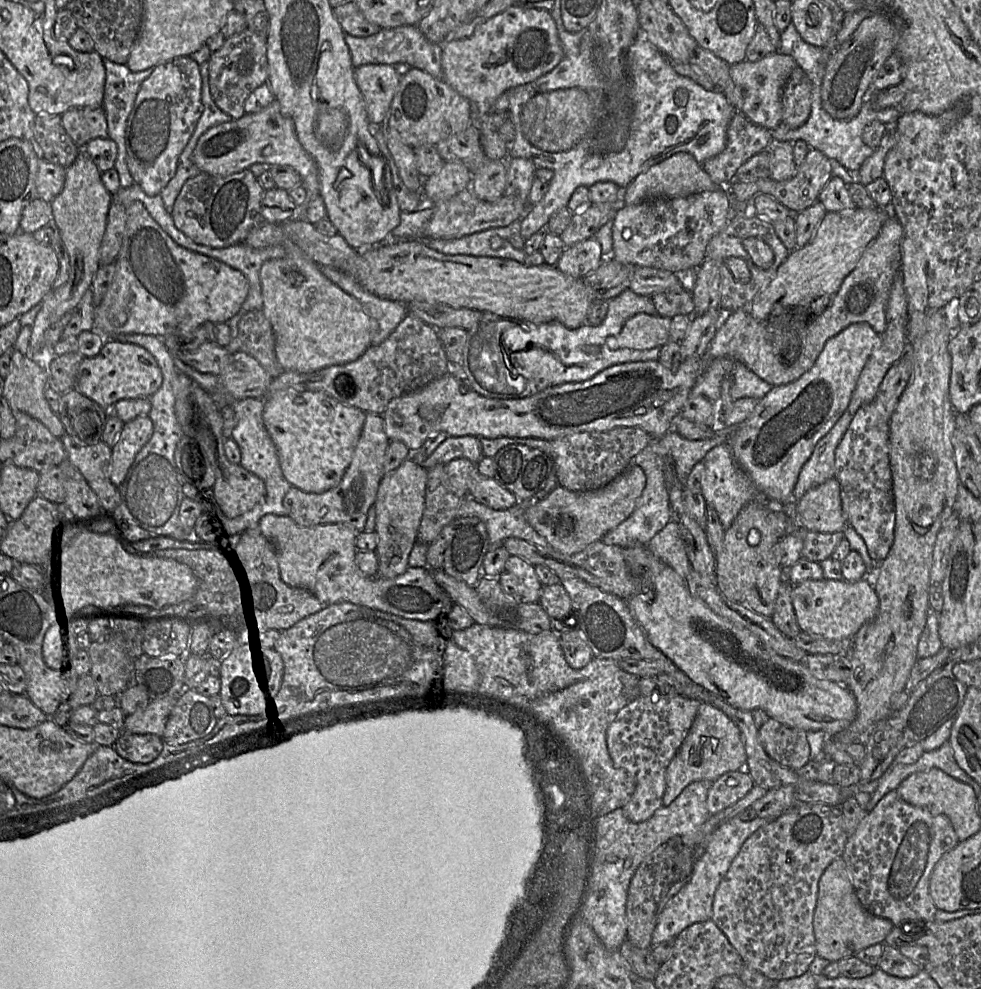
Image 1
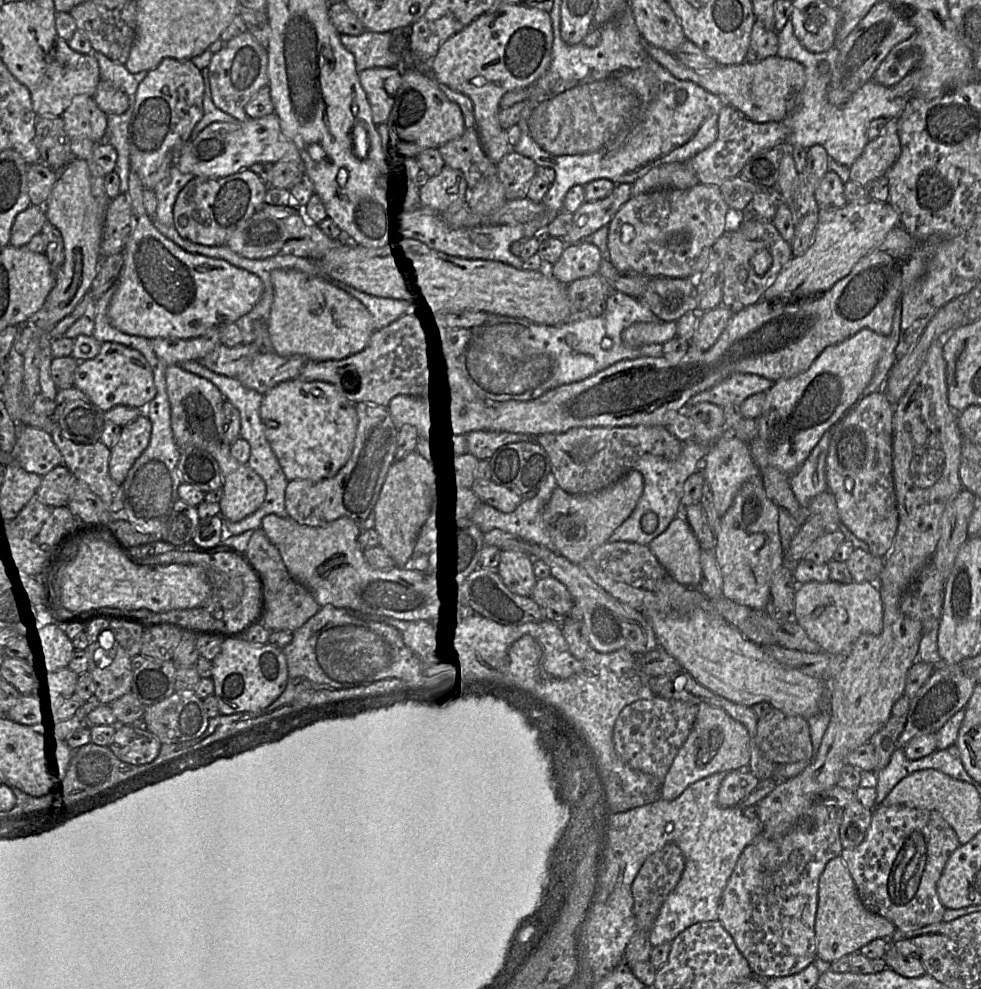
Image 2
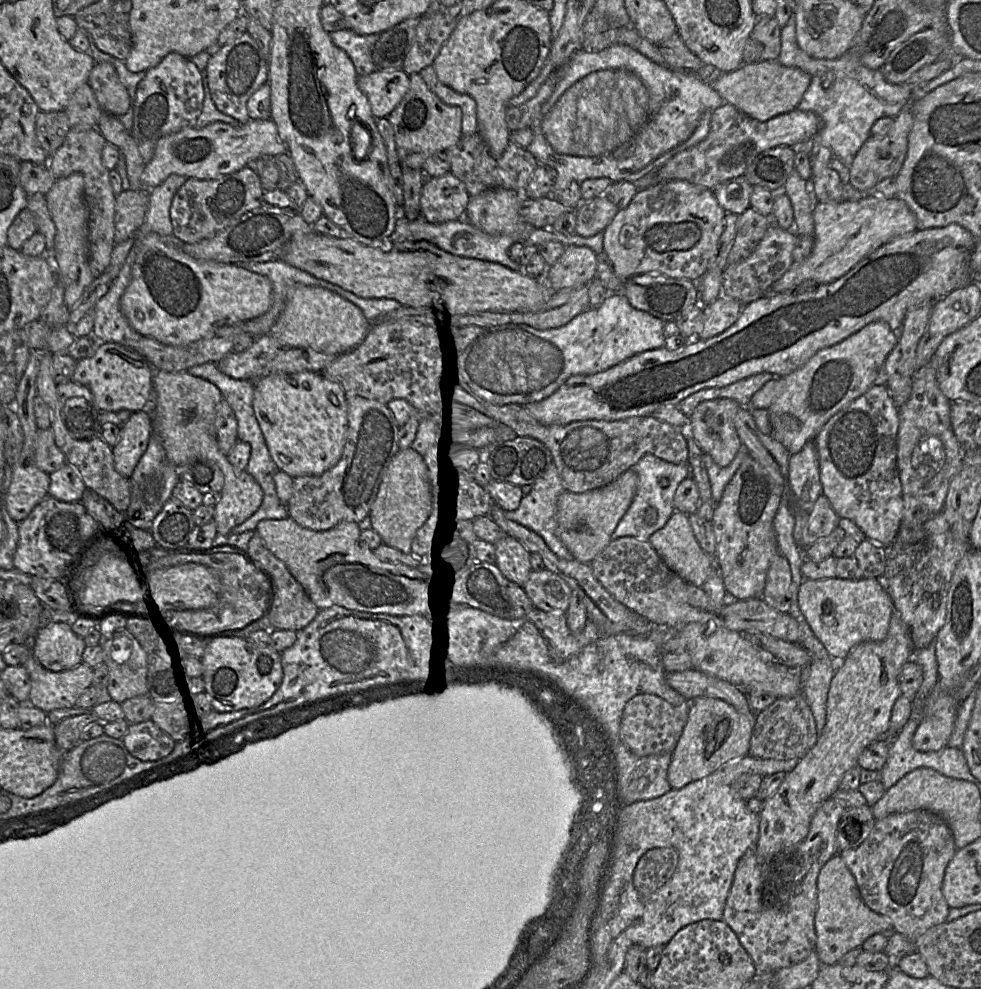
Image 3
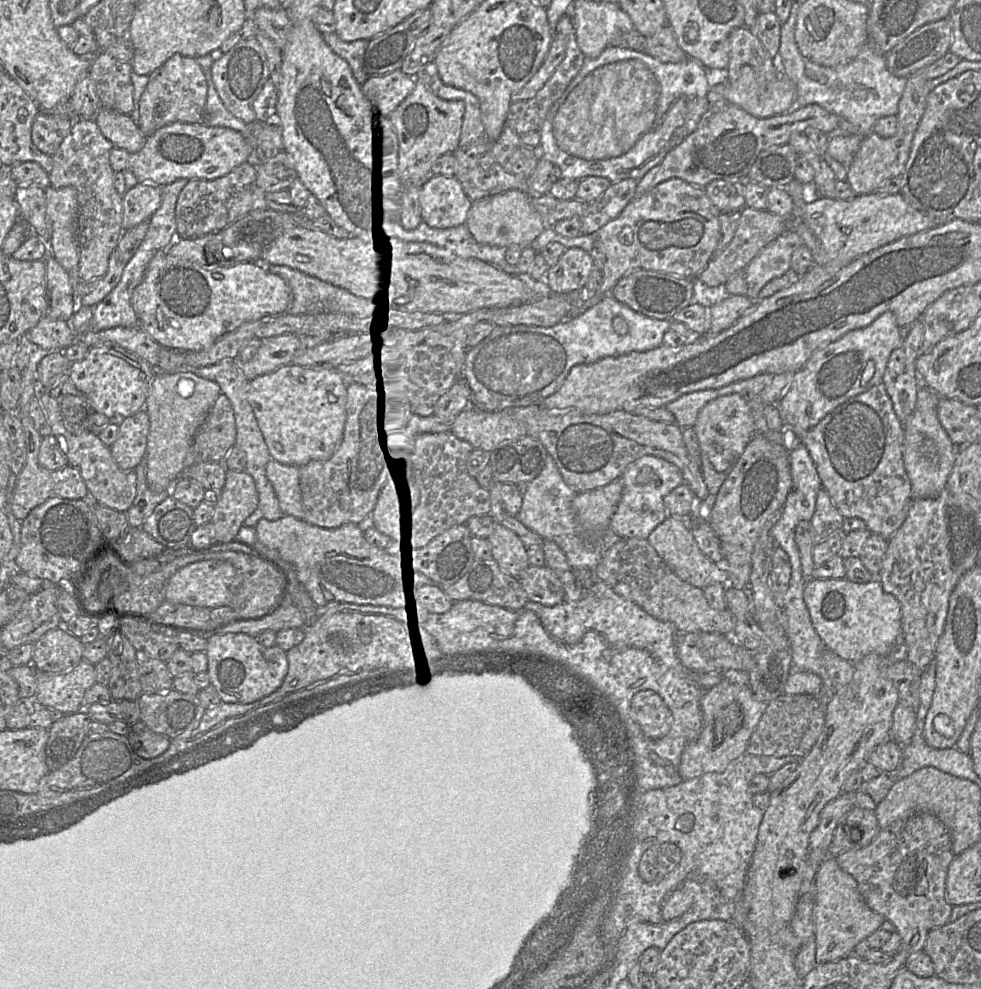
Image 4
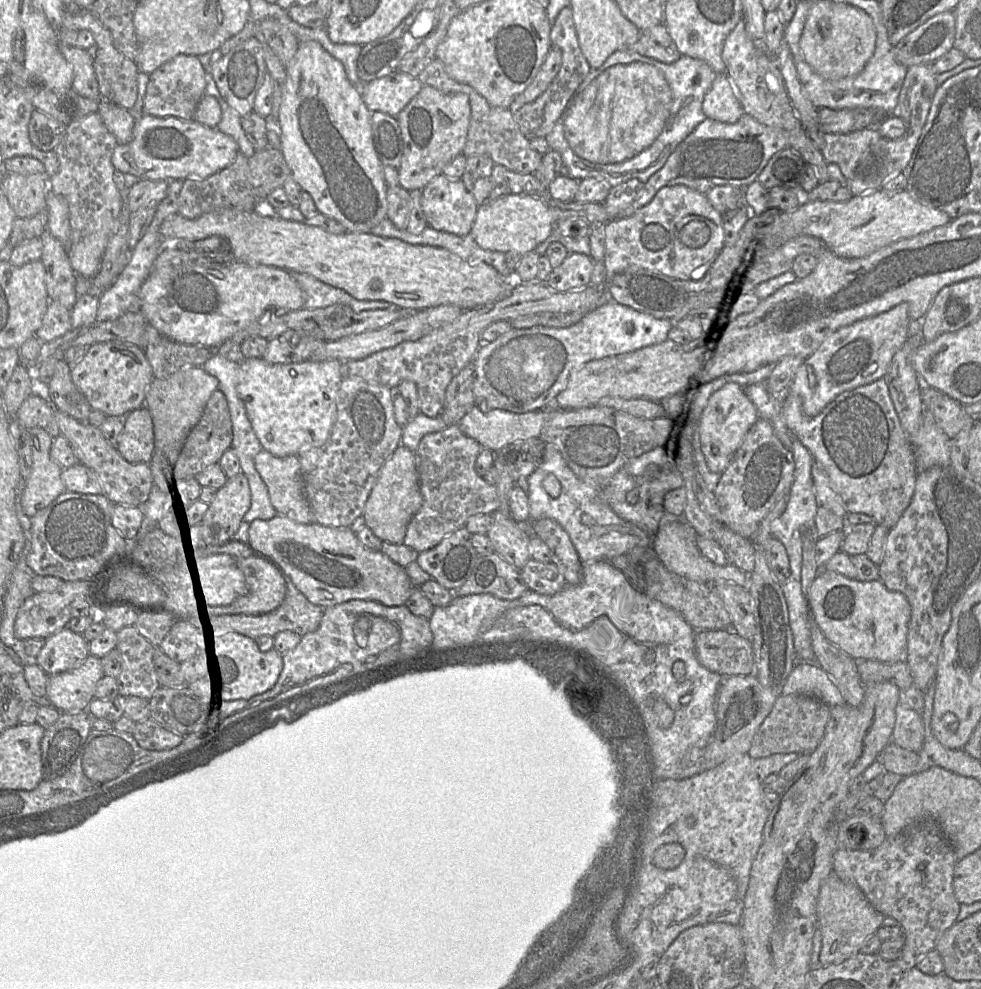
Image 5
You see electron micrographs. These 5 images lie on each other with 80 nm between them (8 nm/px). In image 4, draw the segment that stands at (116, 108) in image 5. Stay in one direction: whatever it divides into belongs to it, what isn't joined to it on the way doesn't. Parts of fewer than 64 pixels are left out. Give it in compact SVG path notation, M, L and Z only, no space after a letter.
M101 107L94 119L113 147L130 153L136 153L142 149L146 138L130 115Z

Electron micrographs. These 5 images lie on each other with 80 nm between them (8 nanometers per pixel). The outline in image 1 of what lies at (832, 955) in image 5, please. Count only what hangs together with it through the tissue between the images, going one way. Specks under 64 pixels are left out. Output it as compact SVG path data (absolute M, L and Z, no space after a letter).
M836 858L823 872L818 883L817 905L813 917L816 955L837 962L862 949L883 943L893 928L889 919L867 911L860 903L844 860Z

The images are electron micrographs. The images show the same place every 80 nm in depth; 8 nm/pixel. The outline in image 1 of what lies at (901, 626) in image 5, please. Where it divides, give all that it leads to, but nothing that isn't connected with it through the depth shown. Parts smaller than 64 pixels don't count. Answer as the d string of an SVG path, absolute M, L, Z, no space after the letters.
M872 576L858 581L804 580L793 585L791 598L800 630L827 640L852 640L862 625L876 617L879 608Z

